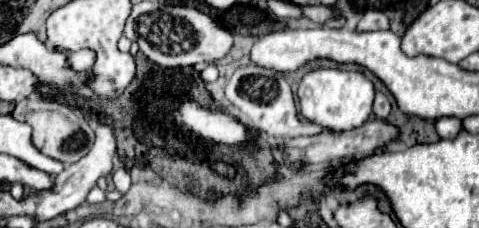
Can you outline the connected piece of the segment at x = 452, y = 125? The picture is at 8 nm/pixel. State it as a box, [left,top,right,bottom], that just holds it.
[436,117,462,139]

